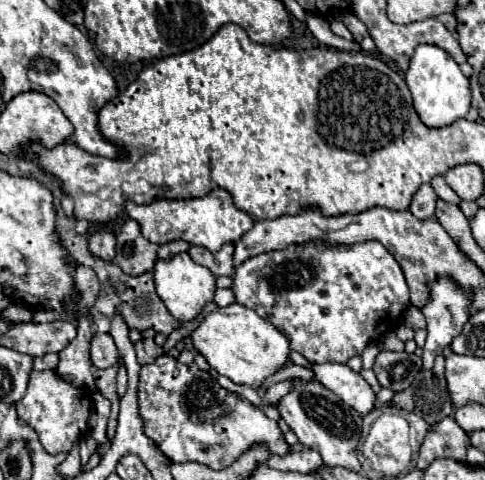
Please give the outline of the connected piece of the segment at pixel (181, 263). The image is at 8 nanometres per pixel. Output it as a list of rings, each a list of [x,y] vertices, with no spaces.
[[[179,253],[171,259],[157,259],[153,267],[153,275],[155,275],[155,289],[159,291],[159,297],[163,299],[171,315],[179,321],[193,321],[201,313],[201,309],[209,301],[213,301],[213,293],[217,289],[211,271],[207,271],[207,267],[203,265],[197,265],[187,253]]]

